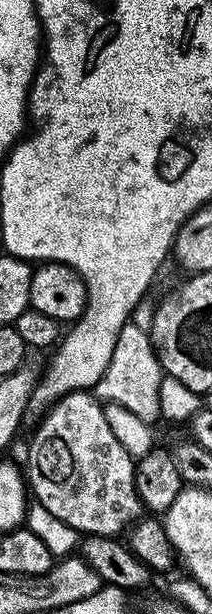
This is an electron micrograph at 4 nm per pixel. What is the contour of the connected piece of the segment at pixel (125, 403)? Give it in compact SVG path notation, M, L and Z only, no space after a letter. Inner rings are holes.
M130 322L119 332L111 363L97 382L95 394L100 401L125 407L144 422L153 424L160 419L160 383L164 375L148 331Z

